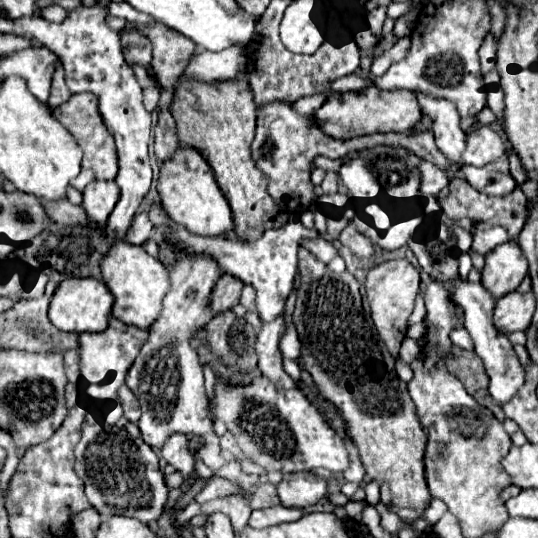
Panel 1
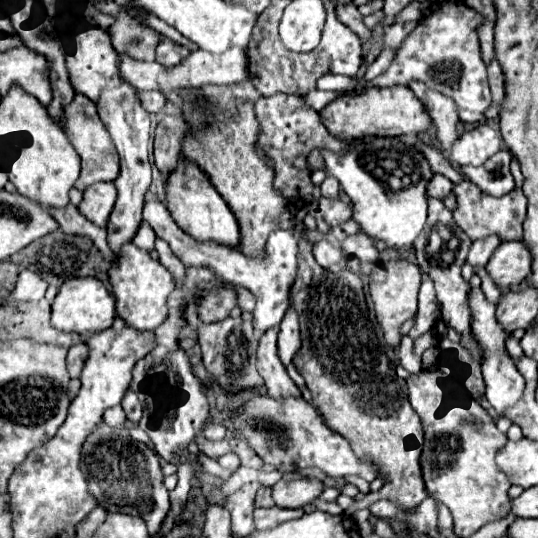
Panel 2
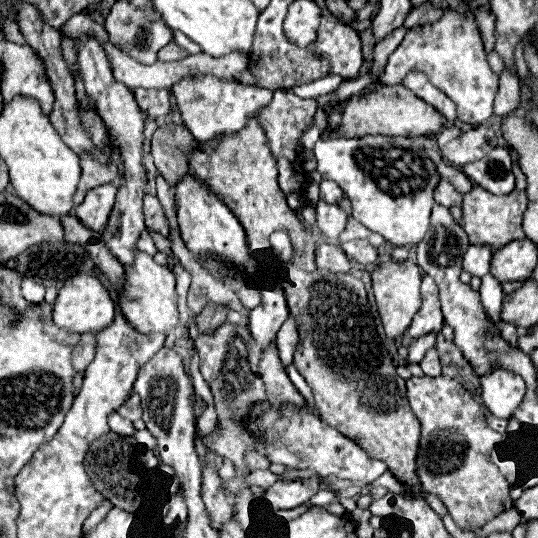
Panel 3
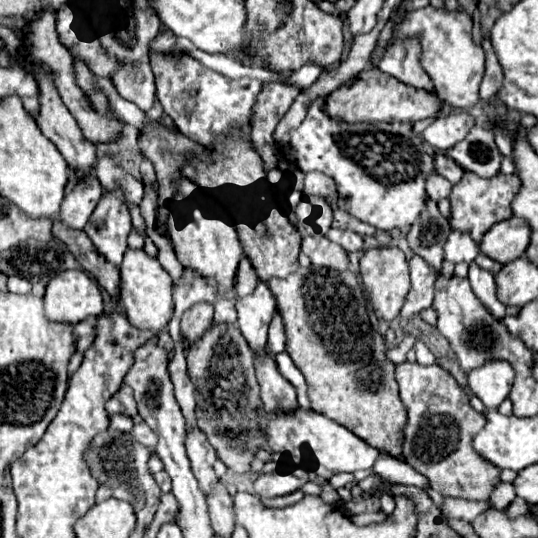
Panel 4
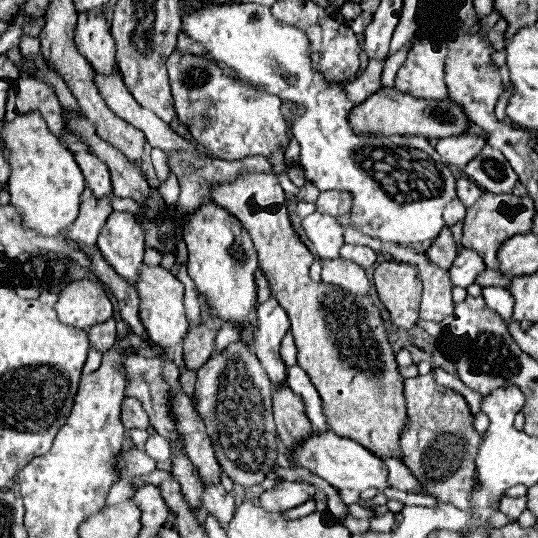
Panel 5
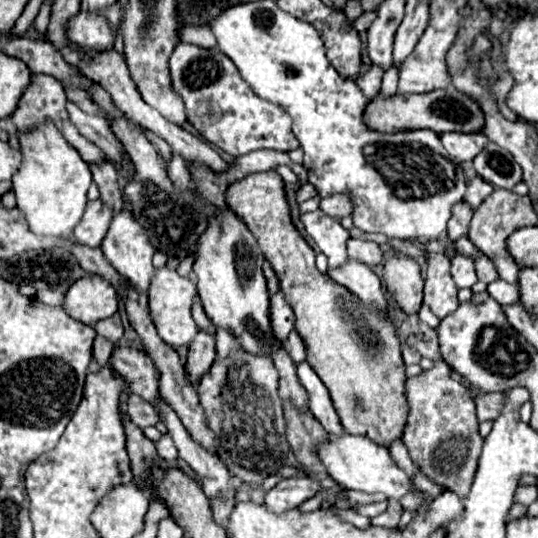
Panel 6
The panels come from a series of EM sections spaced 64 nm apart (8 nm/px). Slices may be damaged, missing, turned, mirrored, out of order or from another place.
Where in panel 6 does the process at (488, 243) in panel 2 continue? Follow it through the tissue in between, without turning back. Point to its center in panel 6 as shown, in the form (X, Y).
(464, 266)

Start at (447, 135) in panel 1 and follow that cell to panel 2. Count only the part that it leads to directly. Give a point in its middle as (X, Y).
(443, 111)

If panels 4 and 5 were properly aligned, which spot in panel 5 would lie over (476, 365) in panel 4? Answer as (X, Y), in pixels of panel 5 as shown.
(486, 382)

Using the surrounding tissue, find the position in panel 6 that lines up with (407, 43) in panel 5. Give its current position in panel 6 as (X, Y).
(412, 38)

